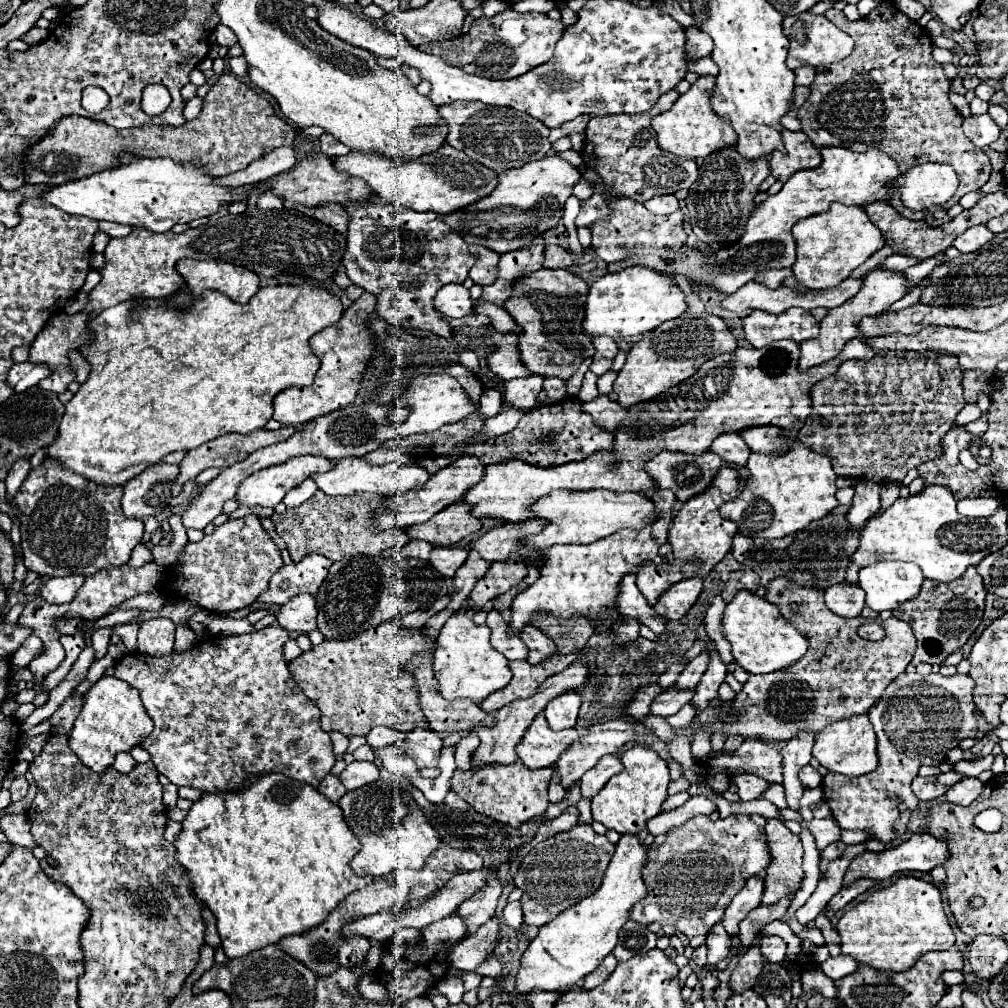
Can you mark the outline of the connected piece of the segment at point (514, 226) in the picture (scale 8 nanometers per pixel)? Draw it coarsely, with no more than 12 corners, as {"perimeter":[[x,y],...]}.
{"perimeter":[[556,154],[502,172],[444,222],[498,254],[562,220],[582,174]]}

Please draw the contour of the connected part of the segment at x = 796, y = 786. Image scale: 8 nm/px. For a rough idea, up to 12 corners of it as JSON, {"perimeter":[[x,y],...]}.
{"perimeter":[[798,732],[782,748],[784,790],[798,810],[804,786],[798,772],[812,758],[816,734]]}

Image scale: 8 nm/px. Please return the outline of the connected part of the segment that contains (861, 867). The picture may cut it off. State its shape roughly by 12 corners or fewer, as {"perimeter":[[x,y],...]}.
{"perimeter":[[912,834],[904,844],[856,856],[844,884],[930,872],[950,858],[948,842]]}

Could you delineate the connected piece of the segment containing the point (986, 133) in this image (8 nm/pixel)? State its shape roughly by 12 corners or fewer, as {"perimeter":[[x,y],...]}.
{"perimeter":[[990,114],[964,118],[964,134],[986,148],[1000,136]]}

